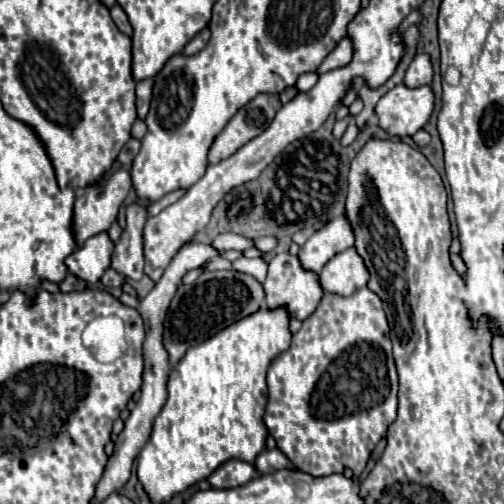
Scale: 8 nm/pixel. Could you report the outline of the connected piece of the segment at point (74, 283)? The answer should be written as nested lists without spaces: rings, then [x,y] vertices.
[[[66,275],[66,279],[60,283],[60,291],[64,291],[64,293],[78,291],[78,289],[82,289],[82,287],[84,287],[84,283],[82,283],[78,277],[74,277],[74,275]]]

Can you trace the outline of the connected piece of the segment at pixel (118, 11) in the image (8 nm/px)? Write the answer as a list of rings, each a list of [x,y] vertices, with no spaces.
[[[114,5],[114,7],[110,9],[110,13],[112,13],[112,19],[114,19],[116,27],[118,27],[124,35],[132,35],[132,25],[130,25],[130,21],[128,21],[128,15],[122,11],[122,7]]]

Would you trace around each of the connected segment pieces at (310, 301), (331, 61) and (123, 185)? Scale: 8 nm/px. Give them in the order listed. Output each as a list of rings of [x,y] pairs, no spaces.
[[[280,253],[268,263],[268,275],[262,285],[264,285],[264,293],[266,293],[266,305],[270,309],[284,305],[284,307],[288,307],[290,317],[296,317],[300,321],[304,321],[306,317],[310,317],[314,313],[314,309],[318,307],[318,303],[324,295],[322,285],[318,283],[318,275],[304,269],[302,263],[298,261],[298,257],[290,255],[290,253]]]
[[[344,37],[348,39],[346,43],[340,43],[326,59],[324,63],[318,67],[318,73],[328,73],[332,69],[340,69],[340,67],[346,67],[350,61],[352,61],[352,55],[354,55],[354,43],[350,37]]]
[[[120,169],[116,173],[110,173],[104,177],[104,181],[98,187],[84,187],[82,191],[76,191],[76,201],[74,201],[74,219],[72,219],[72,233],[76,239],[76,247],[82,247],[86,239],[104,233],[110,229],[110,225],[116,221],[118,209],[128,195],[132,187],[132,179],[128,169]]]

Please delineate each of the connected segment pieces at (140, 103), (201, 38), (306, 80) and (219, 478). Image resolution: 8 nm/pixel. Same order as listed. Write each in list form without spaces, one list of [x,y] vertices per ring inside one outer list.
[[[142,79],[136,85],[136,107],[138,107],[138,117],[144,119],[150,107],[150,99],[152,99],[152,79]]]
[[[202,29],[202,31],[184,47],[184,55],[194,55],[194,53],[198,53],[198,51],[208,43],[208,39],[210,39],[210,29]]]
[[[306,73],[306,75],[300,75],[298,77],[298,83],[296,83],[296,89],[298,91],[310,91],[318,81],[318,73]]]
[[[230,459],[230,461],[222,463],[208,477],[208,483],[212,487],[218,487],[218,489],[230,489],[230,487],[240,487],[240,485],[248,483],[256,475],[258,475],[258,471],[254,471],[252,463],[246,463],[246,461],[240,461],[240,459]]]

